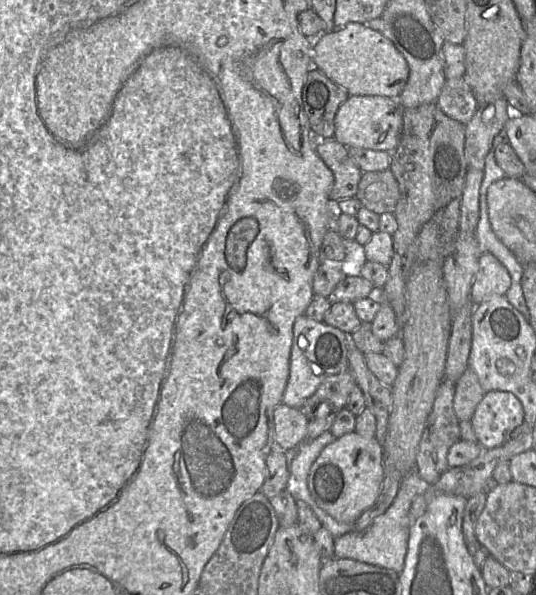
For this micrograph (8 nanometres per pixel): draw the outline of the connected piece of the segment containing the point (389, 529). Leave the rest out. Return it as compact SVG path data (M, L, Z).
M417 471L405 476L391 507L386 512L373 518L371 524L364 530L351 529L334 537L334 556L376 565L400 574L403 571L408 550L410 512L408 516L407 512L409 506L418 494L430 490L432 490L432 485L426 484Z

